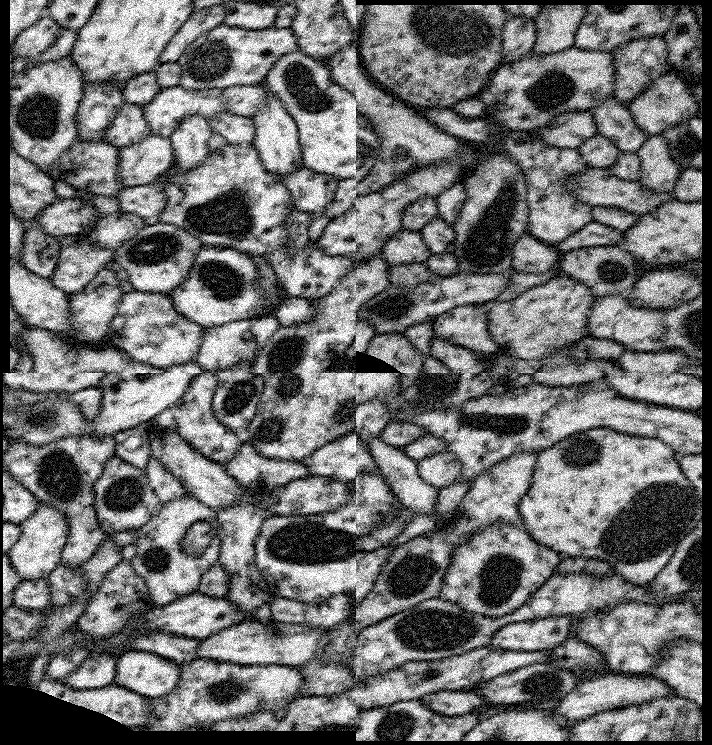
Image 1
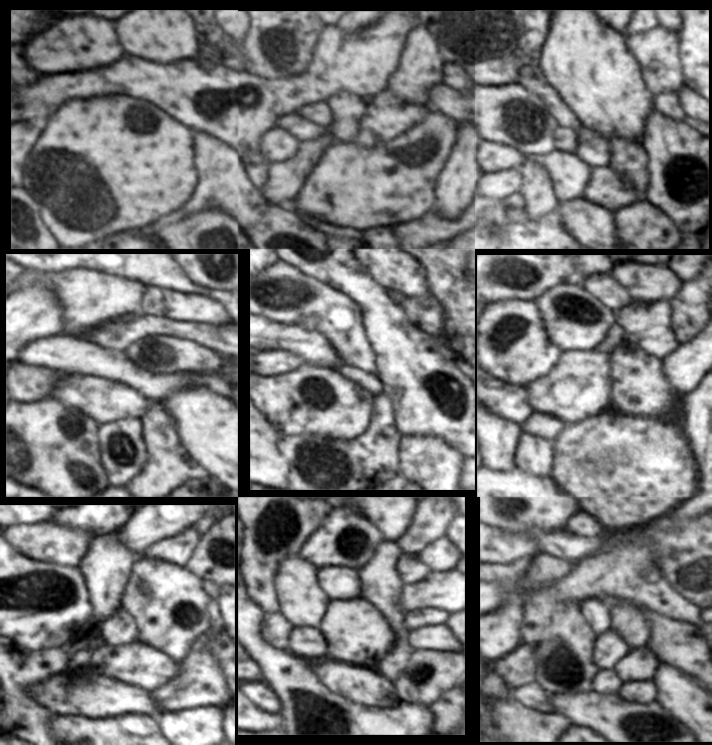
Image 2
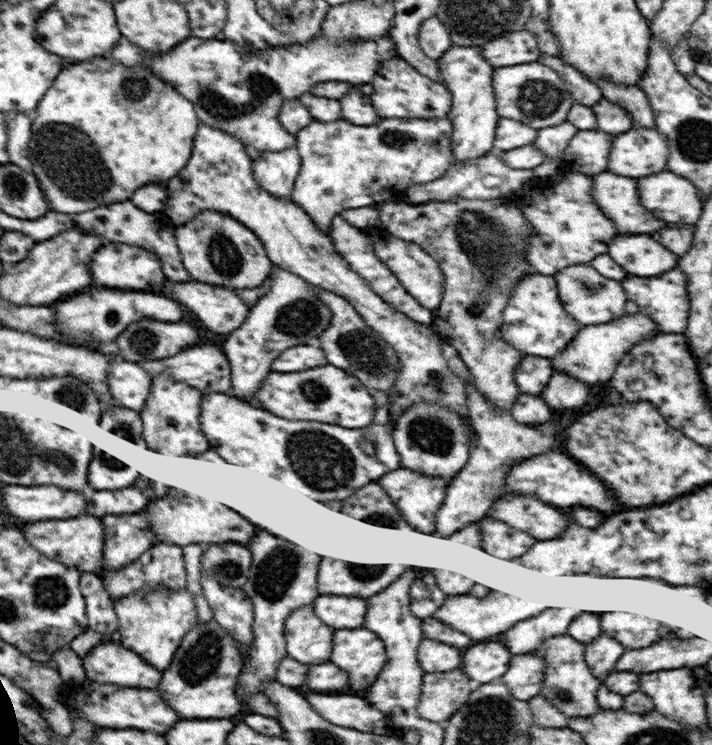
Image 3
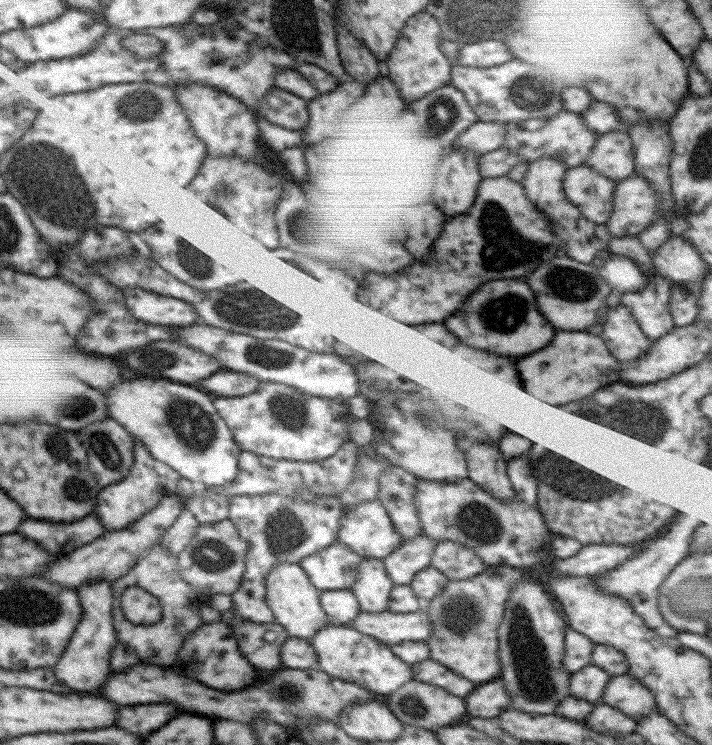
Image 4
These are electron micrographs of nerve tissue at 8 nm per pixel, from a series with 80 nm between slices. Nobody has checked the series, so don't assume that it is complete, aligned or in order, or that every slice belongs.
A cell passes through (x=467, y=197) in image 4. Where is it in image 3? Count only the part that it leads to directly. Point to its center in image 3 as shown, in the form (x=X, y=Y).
(x=469, y=79)

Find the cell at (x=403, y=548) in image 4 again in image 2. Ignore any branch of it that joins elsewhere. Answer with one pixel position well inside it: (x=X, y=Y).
(x=433, y=514)

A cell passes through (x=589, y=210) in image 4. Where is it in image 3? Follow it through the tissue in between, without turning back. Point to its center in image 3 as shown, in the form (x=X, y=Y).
(x=617, y=197)

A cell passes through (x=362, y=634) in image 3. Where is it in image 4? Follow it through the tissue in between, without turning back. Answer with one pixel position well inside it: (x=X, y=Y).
(x=344, y=654)

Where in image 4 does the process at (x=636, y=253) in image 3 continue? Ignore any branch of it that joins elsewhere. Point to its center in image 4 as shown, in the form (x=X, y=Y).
(x=680, y=263)

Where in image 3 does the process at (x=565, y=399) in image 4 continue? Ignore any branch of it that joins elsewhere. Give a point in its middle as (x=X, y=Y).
(x=593, y=358)

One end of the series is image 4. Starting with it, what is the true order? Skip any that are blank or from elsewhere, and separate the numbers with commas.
4, 1, 2, 3

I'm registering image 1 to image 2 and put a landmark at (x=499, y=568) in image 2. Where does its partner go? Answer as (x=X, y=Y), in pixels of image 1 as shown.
(x=551, y=156)

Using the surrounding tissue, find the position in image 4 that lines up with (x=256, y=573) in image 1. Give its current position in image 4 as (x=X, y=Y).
(x=73, y=640)

